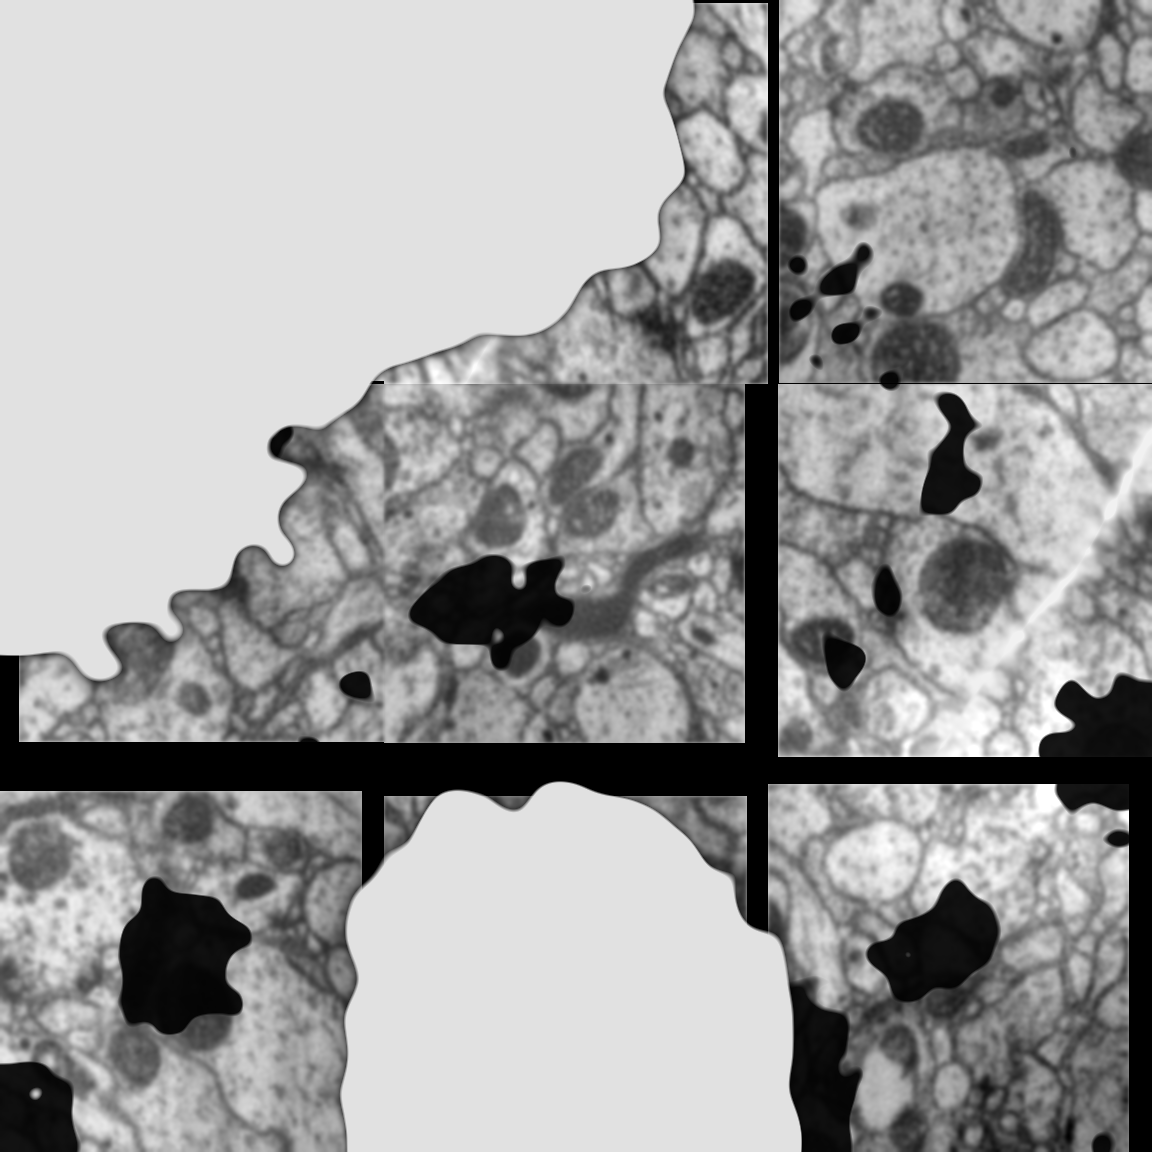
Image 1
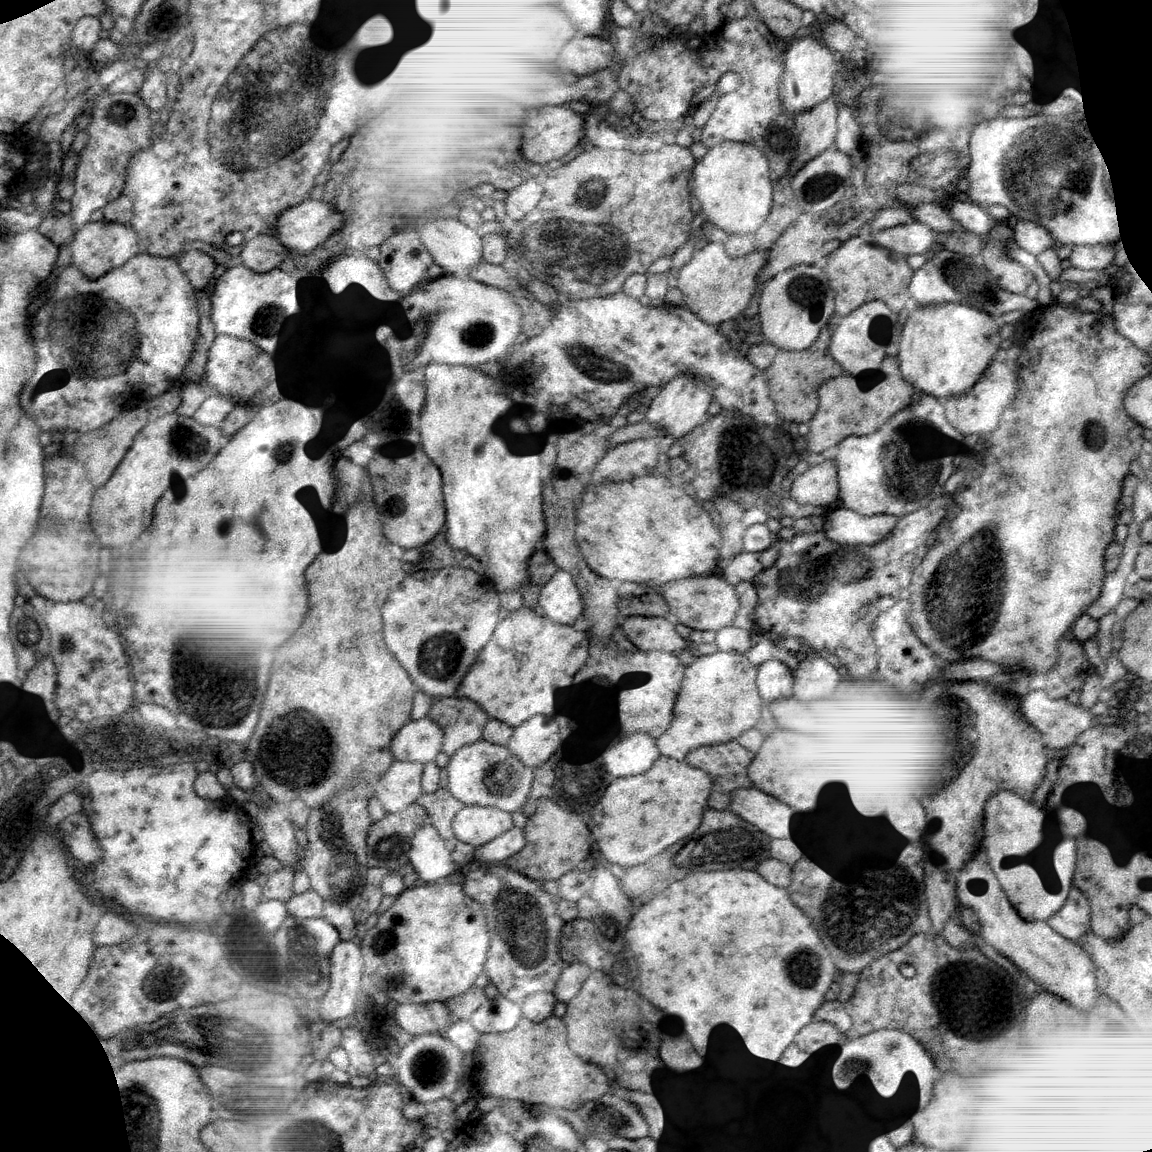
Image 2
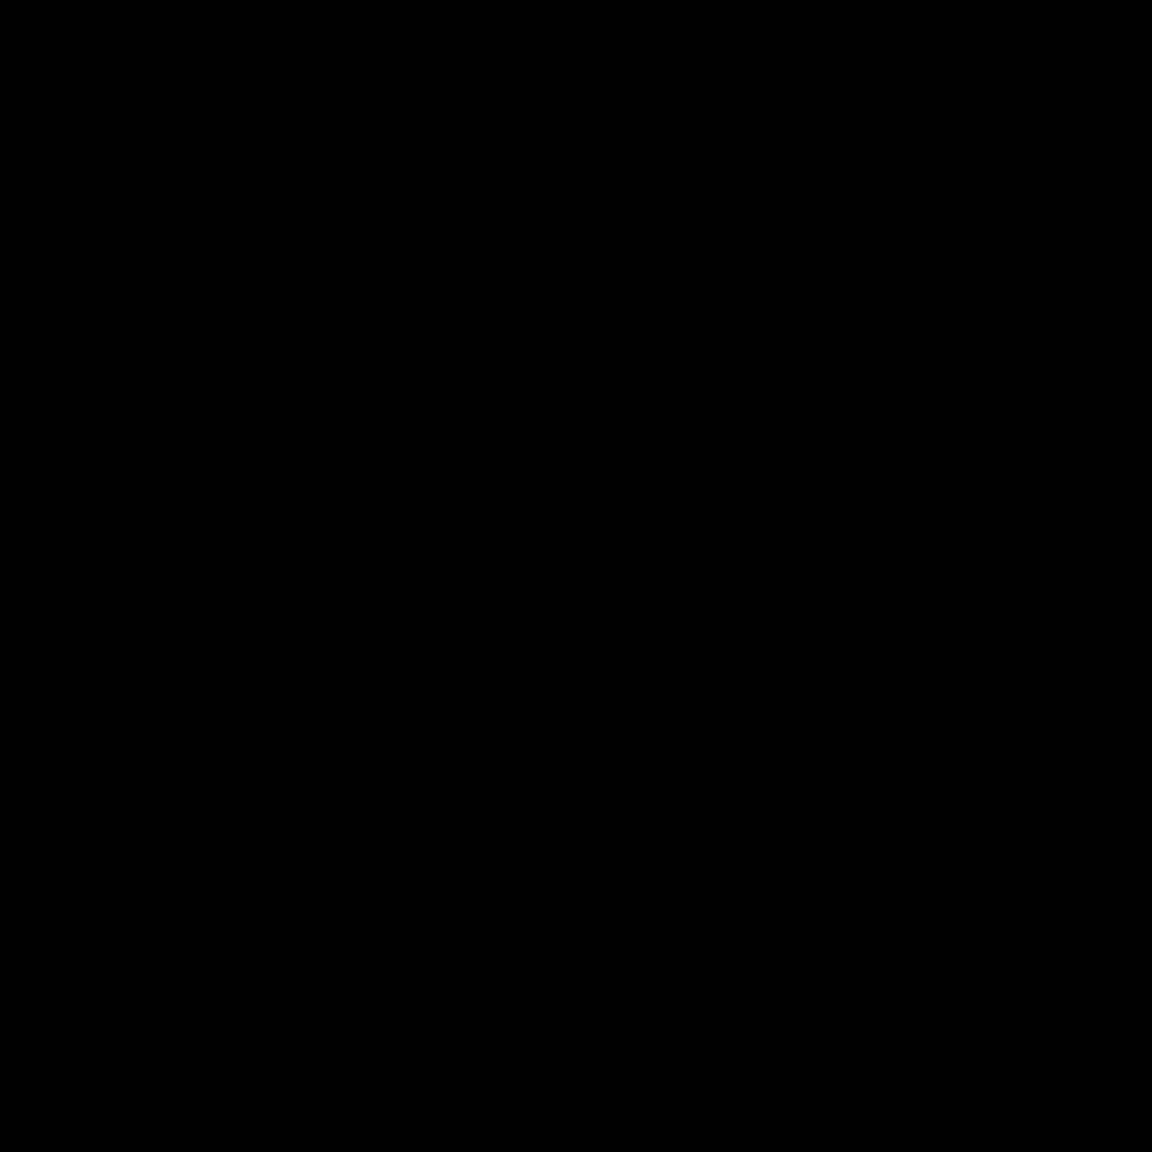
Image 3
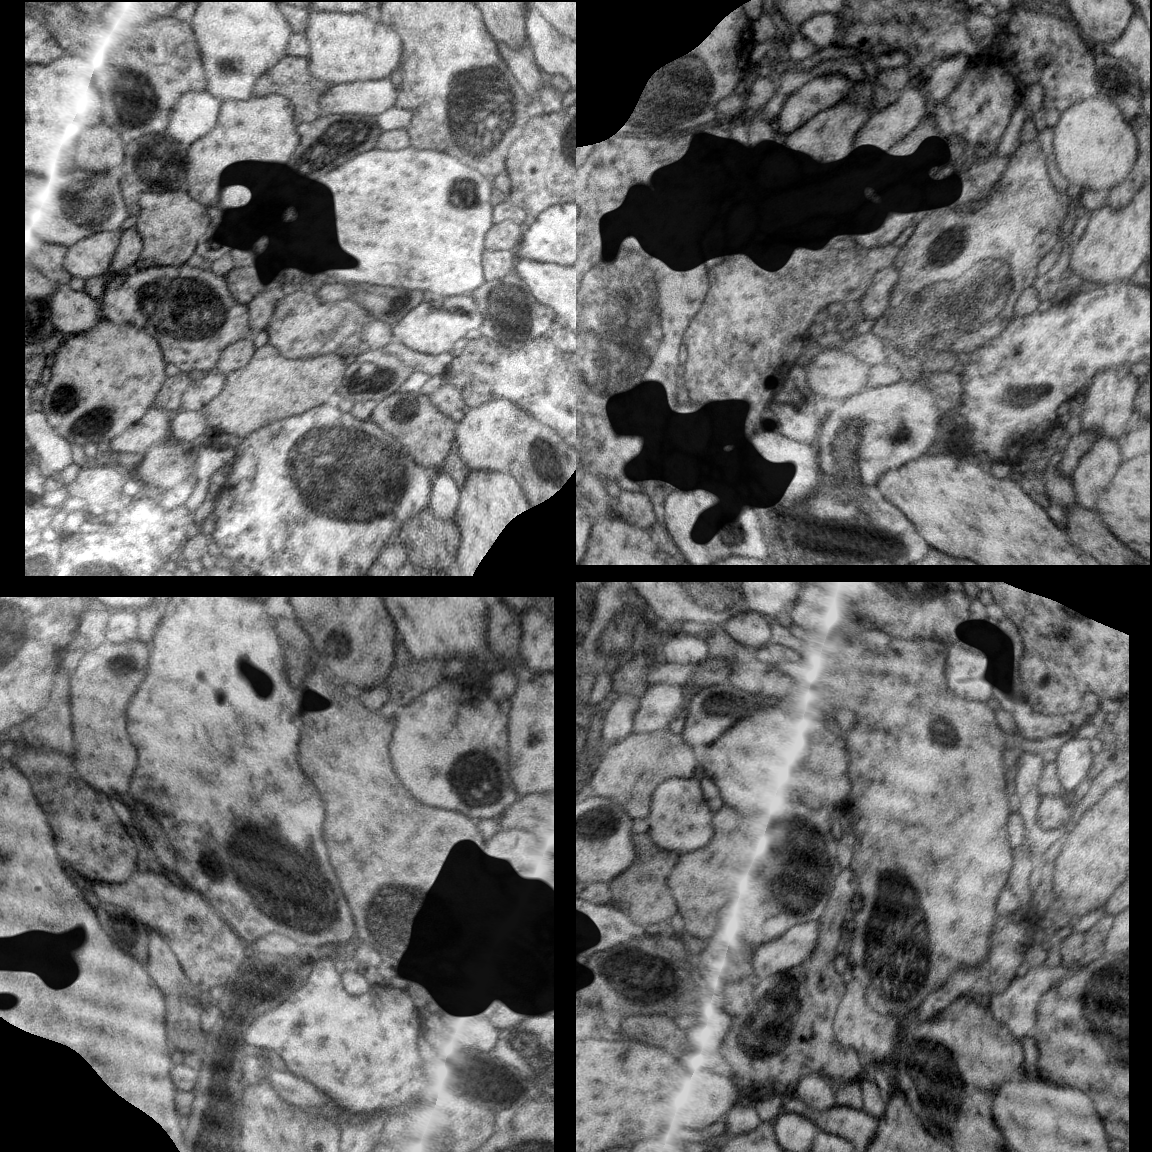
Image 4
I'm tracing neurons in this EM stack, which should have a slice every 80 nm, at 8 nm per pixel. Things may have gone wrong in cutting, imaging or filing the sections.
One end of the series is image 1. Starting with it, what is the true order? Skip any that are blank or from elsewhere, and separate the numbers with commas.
1, 2, 4

